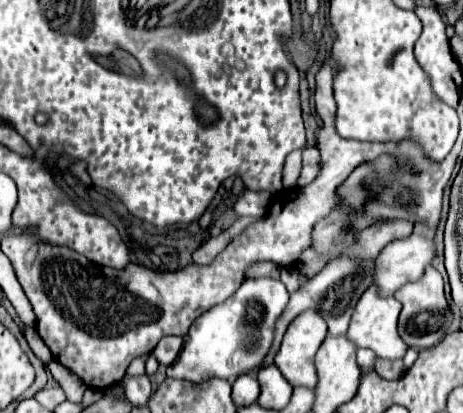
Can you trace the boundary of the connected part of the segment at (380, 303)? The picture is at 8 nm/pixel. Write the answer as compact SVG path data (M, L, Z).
M371 286L363 292L363 296L357 302L355 308L355 316L351 318L347 336L363 346L363 348L371 348L379 358L385 360L401 360L407 352L407 344L403 344L403 340L397 334L397 316L401 312L401 304L395 298L387 298L387 296L379 296L379 288Z

